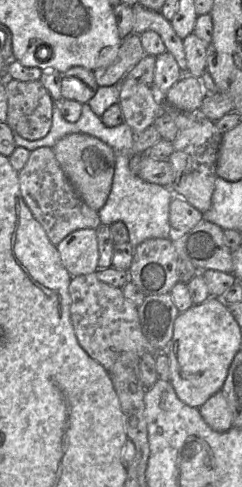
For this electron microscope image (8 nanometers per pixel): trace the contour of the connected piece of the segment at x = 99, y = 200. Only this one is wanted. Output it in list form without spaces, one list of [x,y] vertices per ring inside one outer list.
[[[83,133],[66,135],[52,149],[60,167],[81,199],[98,212],[106,204],[111,192],[116,152],[100,139]]]

